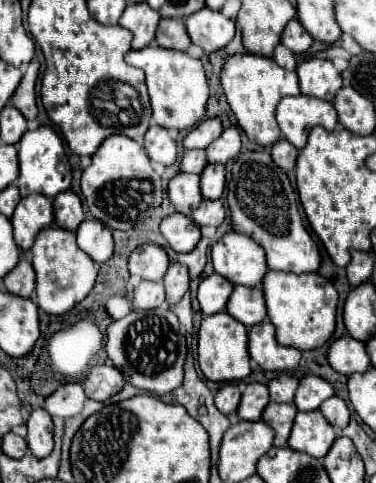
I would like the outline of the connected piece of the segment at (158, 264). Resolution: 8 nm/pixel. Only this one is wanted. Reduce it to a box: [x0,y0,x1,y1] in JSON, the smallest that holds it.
[129,244,169,282]

